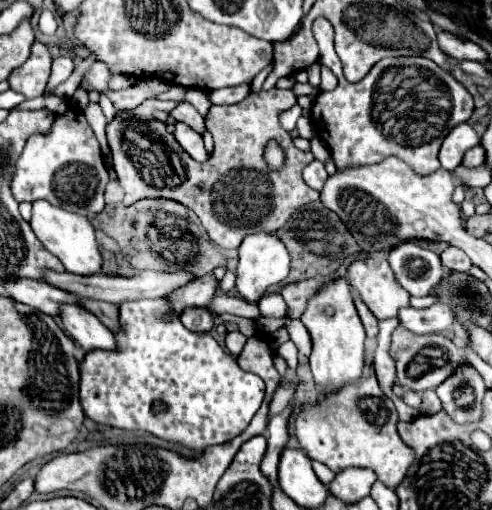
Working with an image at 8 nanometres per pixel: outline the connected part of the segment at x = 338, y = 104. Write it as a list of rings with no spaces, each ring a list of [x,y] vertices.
[[[316,18],[312,24],[314,38],[320,46],[320,64],[328,66],[336,78],[338,86],[332,92],[320,92],[318,104],[322,104],[322,124],[328,134],[328,148],[336,162],[336,168],[342,170],[346,166],[362,166],[362,164],[376,164],[382,162],[388,156],[396,156],[410,164],[418,174],[430,174],[440,168],[438,162],[438,150],[442,144],[442,138],[448,136],[448,130],[458,126],[460,122],[470,120],[474,104],[468,90],[450,74],[444,72],[436,62],[428,58],[384,58],[378,64],[374,64],[372,72],[358,84],[350,84],[340,66],[340,58],[334,52],[334,28],[326,18]]]

